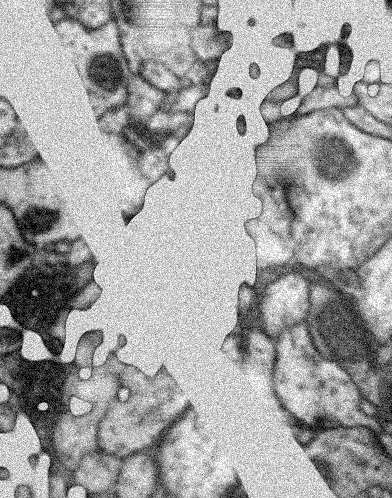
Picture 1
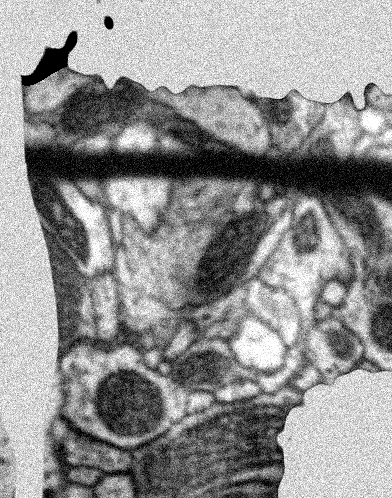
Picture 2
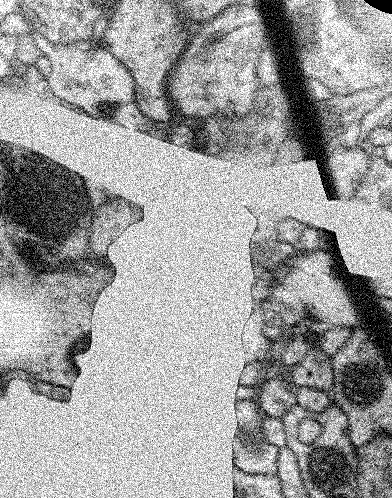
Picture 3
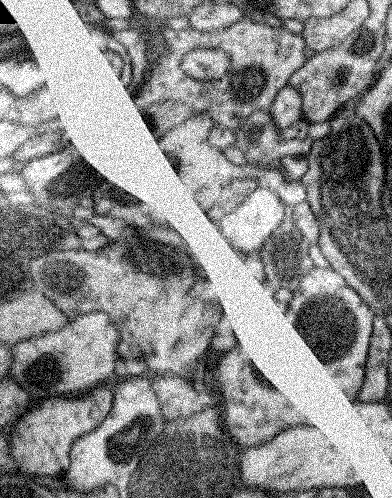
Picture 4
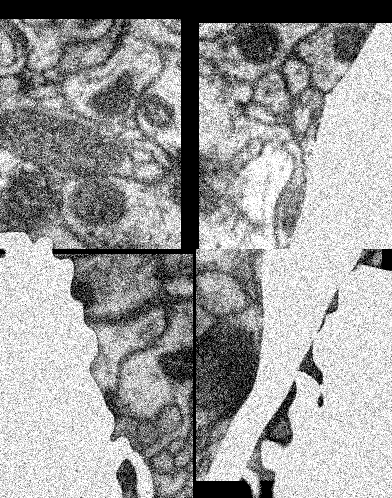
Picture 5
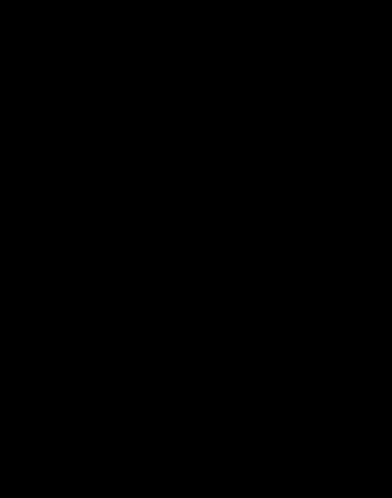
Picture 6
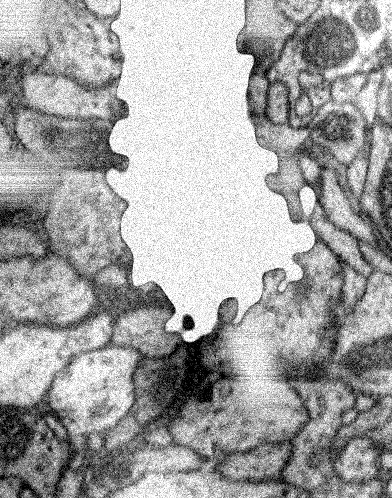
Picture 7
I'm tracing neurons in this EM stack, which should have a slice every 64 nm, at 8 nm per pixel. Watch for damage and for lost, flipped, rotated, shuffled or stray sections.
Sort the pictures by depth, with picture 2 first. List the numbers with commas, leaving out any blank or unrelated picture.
2, 4, 5, 3, 1, 7

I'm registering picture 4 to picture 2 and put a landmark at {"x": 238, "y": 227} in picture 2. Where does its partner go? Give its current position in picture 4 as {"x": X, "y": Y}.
{"x": 130, "y": 257}

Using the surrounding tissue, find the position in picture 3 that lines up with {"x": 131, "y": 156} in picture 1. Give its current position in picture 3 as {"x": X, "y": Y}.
{"x": 313, "y": 308}

